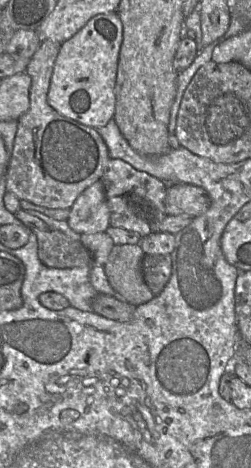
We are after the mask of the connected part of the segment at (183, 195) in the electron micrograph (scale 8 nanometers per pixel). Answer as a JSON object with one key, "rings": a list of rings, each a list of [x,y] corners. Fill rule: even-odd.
{"rings":[[[175,183],[168,184],[164,203],[167,216],[185,214],[196,217],[207,211],[210,197],[202,187]]]}

